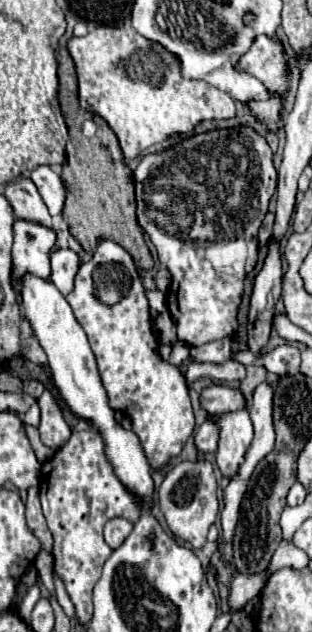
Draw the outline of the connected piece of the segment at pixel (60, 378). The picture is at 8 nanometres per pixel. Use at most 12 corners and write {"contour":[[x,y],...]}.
{"contour":[[22,280],[58,392],[102,436],[114,474],[150,510],[138,436],[114,420],[86,332],[50,280]]}

